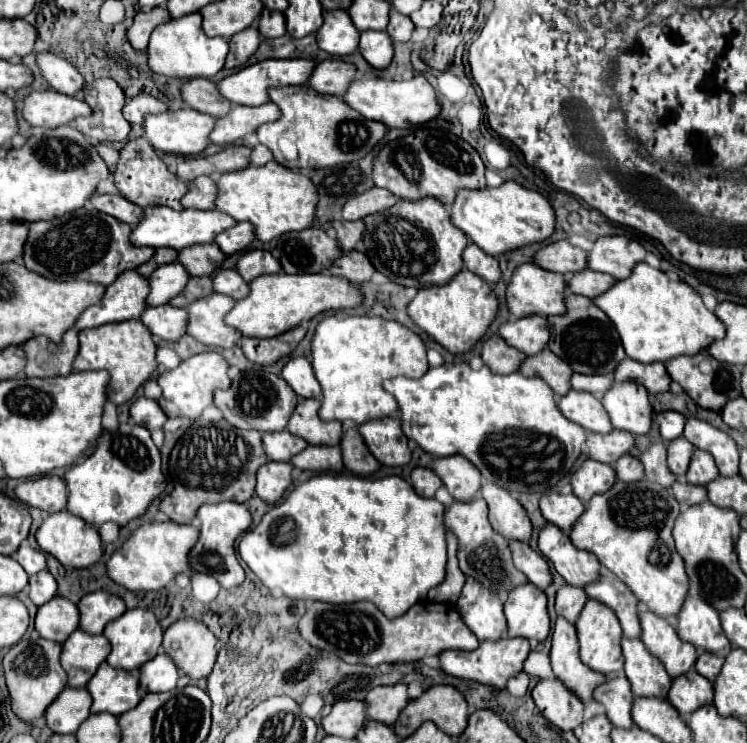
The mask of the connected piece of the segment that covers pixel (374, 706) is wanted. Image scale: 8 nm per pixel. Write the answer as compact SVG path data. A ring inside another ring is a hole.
M392 684L392 686L376 686L366 696L366 712L370 720L382 722L392 726L400 712L408 706L408 686L406 684Z

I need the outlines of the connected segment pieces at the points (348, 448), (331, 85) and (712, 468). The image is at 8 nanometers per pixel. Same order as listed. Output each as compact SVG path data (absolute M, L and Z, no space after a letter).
M350 428L342 434L342 440L340 440L340 450L342 450L342 460L344 460L344 466L348 470L352 470L354 474L360 474L360 476L368 476L372 472L378 470L378 462L376 458L370 454L370 450L366 448L362 436Z
M324 60L316 64L308 78L308 86L320 94L342 96L348 84L356 78L356 68L344 60Z
M694 450L688 472L686 472L686 480L690 484L698 484L698 486L706 486L710 484L714 478L718 476L718 468L714 464L714 458L706 452L706 450Z

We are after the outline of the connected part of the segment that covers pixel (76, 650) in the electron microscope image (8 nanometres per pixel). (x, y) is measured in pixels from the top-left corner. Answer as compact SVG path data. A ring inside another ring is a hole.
M74 630L62 646L62 666L68 674L70 686L86 686L86 682L96 674L98 666L110 654L110 642L104 634L86 634L84 630Z

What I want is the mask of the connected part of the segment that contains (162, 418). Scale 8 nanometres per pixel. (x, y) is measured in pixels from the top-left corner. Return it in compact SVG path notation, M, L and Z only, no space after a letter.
M142 396L142 398L138 398L138 400L132 402L132 406L130 406L130 418L132 418L132 422L136 422L140 426L146 426L148 430L162 428L164 422L166 422L166 414L158 406L158 402L150 400L146 396Z

